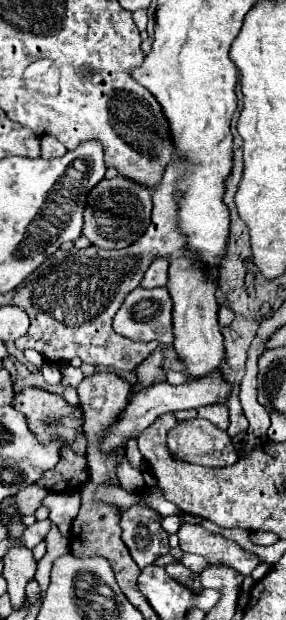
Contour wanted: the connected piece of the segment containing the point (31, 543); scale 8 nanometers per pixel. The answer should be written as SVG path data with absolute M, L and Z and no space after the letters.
M42 520L42 522L36 522L36 524L28 526L28 528L24 530L24 536L22 536L24 544L26 544L28 548L34 548L38 542L42 542L42 540L46 538L46 534L48 534L50 528L52 528L52 520Z

